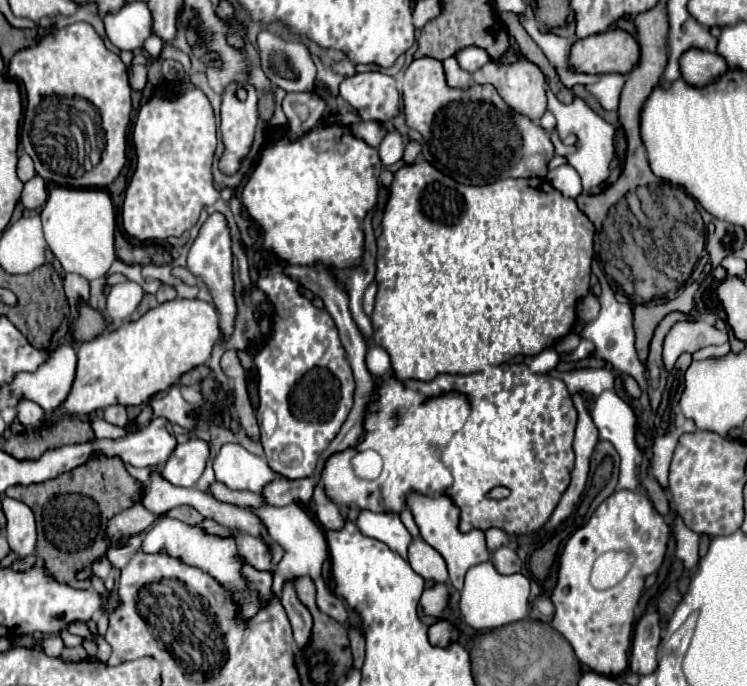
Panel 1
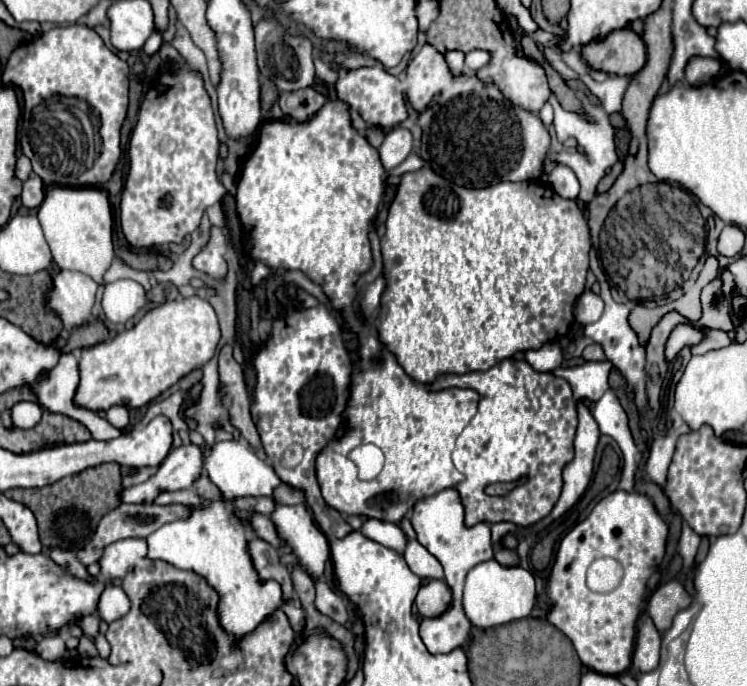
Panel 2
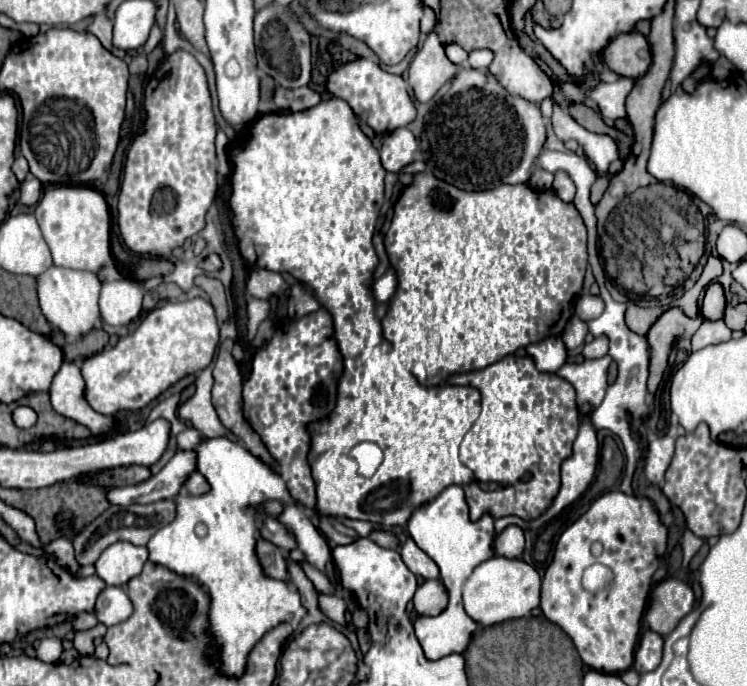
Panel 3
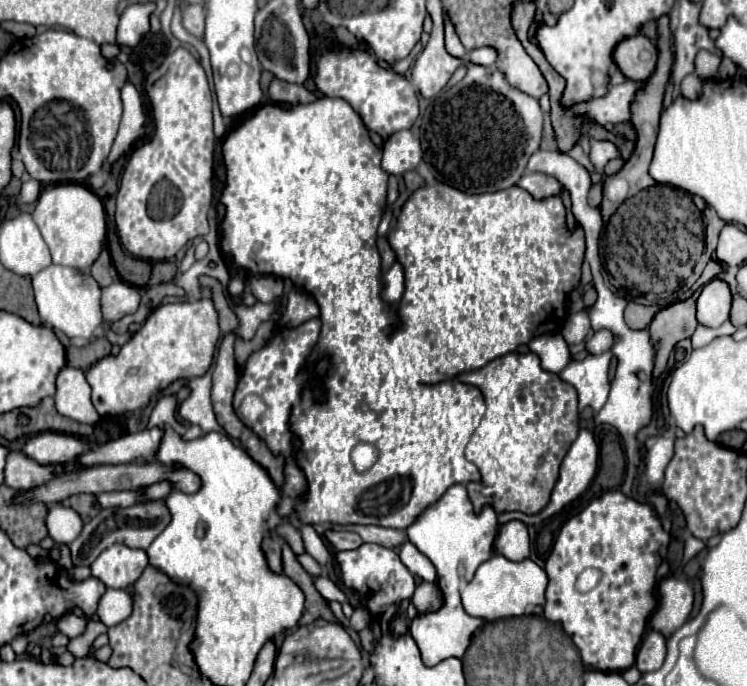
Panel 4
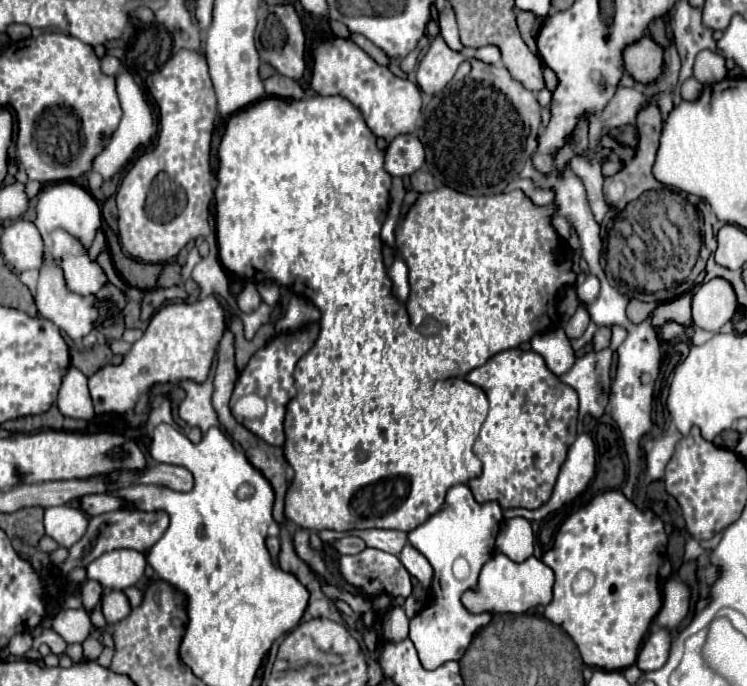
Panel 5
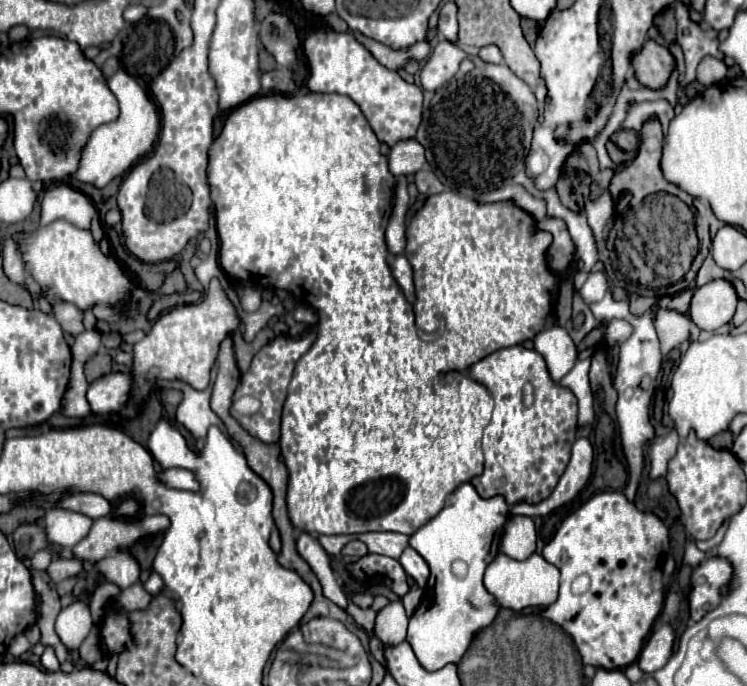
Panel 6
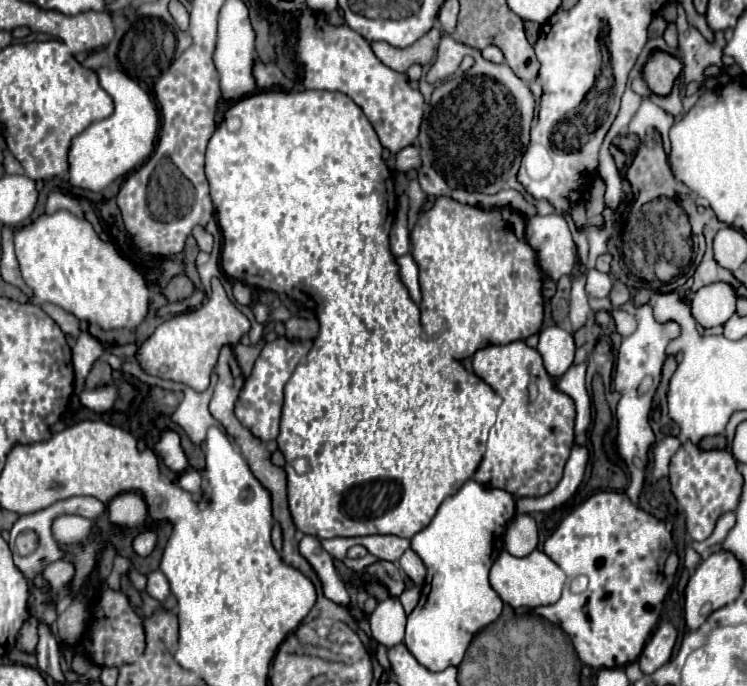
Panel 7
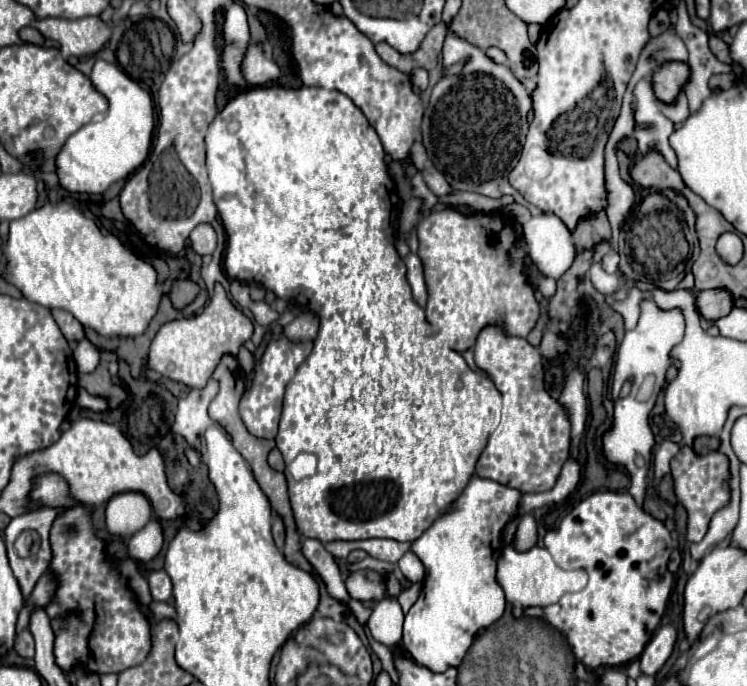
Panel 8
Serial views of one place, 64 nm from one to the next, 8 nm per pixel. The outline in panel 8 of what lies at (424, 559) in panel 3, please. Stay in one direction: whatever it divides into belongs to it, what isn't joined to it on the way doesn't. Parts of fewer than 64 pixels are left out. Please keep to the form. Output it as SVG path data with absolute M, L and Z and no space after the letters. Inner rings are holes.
M406 552L400 562L398 568L402 570L402 574L410 580L410 582L422 582L422 562L418 560L418 556L414 552Z

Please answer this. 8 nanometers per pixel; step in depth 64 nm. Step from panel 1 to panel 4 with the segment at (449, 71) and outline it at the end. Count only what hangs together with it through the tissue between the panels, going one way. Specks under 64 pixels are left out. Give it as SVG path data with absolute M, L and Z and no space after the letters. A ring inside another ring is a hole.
M444 14L444 30L446 30L446 50L448 50L452 56L456 56L456 58L466 58L466 56L464 56L466 50L464 50L460 38L458 38L458 34L456 34L456 30L454 30L454 24L452 24L452 20L450 20L448 14Z

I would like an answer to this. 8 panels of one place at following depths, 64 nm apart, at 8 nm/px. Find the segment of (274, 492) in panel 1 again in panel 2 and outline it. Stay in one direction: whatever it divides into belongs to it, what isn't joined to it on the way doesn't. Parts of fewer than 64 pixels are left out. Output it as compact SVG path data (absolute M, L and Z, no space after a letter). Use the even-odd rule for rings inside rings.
M280 484L280 488L276 488L274 500L278 504L302 504L304 496L300 496L300 492L292 492L292 488L288 488L286 484Z

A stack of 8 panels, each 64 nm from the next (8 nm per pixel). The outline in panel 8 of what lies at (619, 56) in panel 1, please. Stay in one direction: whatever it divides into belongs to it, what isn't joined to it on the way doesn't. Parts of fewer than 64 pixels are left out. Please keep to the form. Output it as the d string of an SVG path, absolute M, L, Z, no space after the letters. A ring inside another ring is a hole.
M670 62L664 64L656 74L654 74L654 92L656 98L664 104L674 104L682 88L690 80L690 68L688 64L682 62Z

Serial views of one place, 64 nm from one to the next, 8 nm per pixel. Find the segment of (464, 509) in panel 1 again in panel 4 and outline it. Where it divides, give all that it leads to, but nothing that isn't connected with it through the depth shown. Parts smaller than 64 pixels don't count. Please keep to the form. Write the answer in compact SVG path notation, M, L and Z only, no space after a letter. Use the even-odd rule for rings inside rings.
M534 352L504 354L488 362L484 368L464 372L458 378L464 384L472 384L480 388L488 406L480 426L472 434L472 440L468 442L466 448L468 460L472 460L480 468L480 476L482 476L480 484L466 486L476 512L480 512L480 508L486 504L492 504L498 514L506 510L520 510L526 514L540 512L550 500L552 488L558 480L558 468L562 464L562 458L566 456L570 444L578 436L576 390L570 384L564 384L556 374L546 372L540 366L540 358Z

